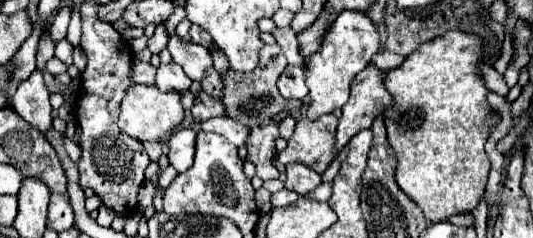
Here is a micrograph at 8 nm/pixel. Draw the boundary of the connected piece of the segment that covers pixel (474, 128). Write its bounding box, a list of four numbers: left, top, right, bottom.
[386,32,496,222]

